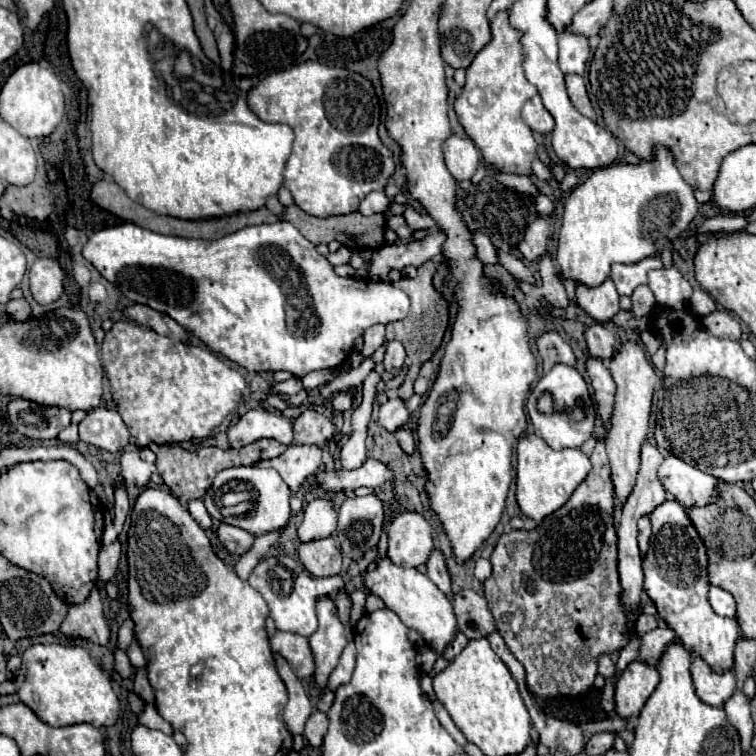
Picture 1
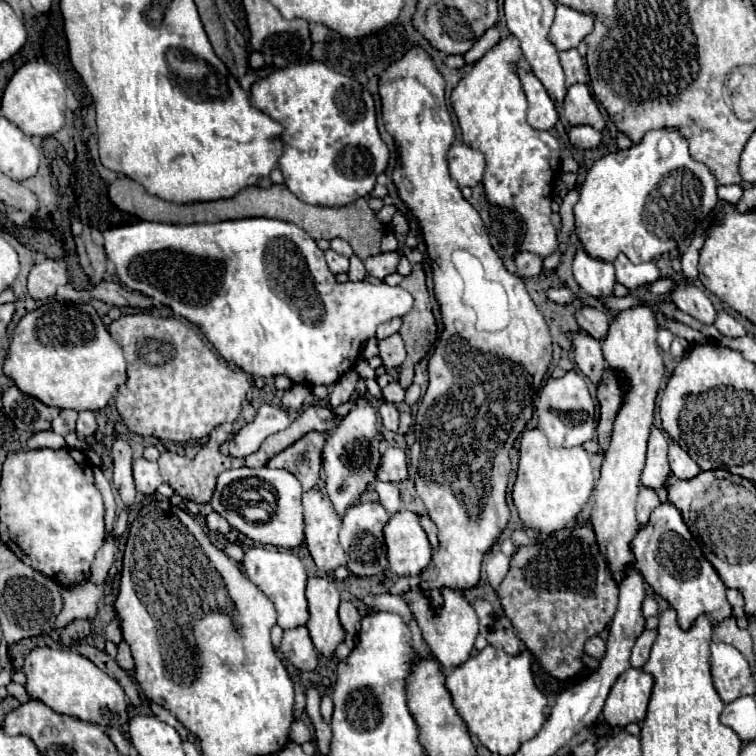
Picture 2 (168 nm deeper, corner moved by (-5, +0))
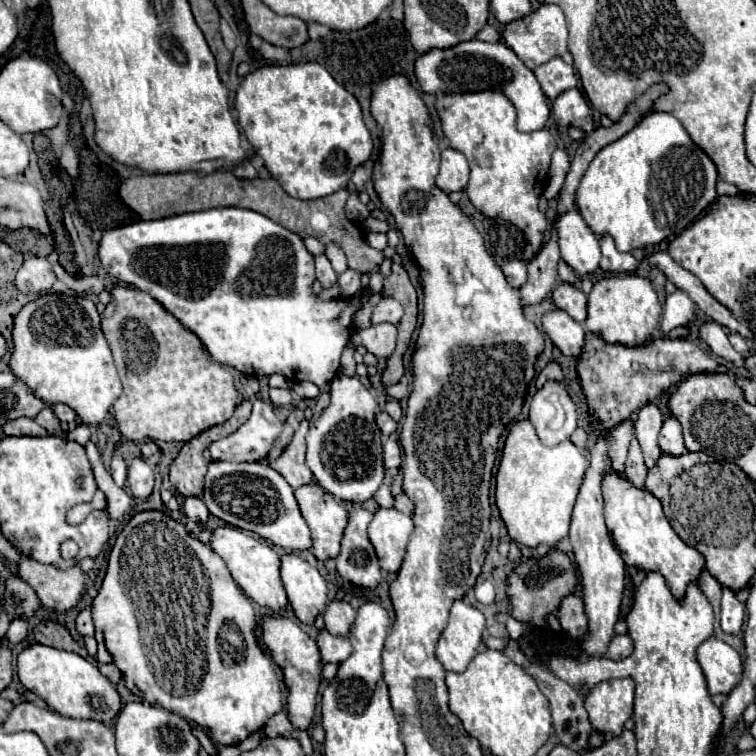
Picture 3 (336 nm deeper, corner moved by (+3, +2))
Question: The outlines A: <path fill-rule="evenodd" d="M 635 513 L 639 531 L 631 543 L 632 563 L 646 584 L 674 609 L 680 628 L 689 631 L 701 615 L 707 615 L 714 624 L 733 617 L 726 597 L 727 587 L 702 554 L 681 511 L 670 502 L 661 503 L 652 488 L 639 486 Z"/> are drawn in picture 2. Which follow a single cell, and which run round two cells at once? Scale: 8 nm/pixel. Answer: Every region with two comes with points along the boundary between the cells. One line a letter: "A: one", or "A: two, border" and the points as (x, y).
A: two, border (661, 504), (649, 515), (648, 522), (639, 528)

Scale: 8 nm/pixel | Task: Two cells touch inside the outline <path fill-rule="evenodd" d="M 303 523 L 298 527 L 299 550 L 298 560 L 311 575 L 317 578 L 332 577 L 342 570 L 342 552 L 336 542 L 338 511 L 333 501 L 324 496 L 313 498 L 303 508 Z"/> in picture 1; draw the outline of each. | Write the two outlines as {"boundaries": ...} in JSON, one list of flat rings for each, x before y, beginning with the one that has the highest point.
{"boundaries":[[[324,496,313,498,303,510,303,523,298,527,300,542,324,539,336,534,338,511,329,498]],[[336,536,300,542,298,560,317,578,332,577,342,570,342,552]]]}

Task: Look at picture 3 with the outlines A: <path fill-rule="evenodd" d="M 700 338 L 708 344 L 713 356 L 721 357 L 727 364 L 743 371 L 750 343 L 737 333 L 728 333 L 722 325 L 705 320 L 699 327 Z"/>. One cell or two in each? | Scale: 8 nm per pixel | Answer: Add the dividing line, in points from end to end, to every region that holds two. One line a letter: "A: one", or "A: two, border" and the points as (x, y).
A: two, border (729, 333), (728, 340), (731, 346), (745, 355)

